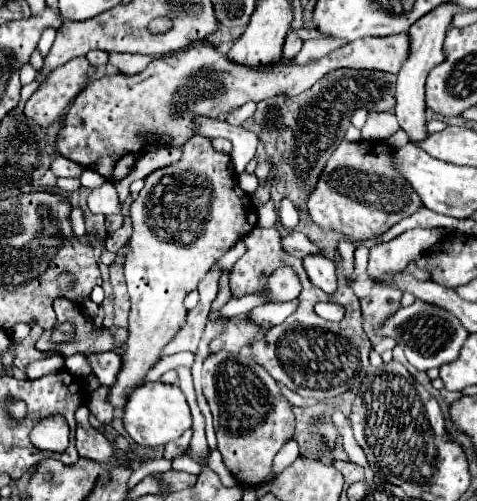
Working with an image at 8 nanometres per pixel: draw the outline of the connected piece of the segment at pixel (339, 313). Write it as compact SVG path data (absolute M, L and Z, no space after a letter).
M318 302L316 304L316 314L320 318L326 318L326 320L332 320L332 322L340 322L344 318L344 308L334 304L334 302Z

